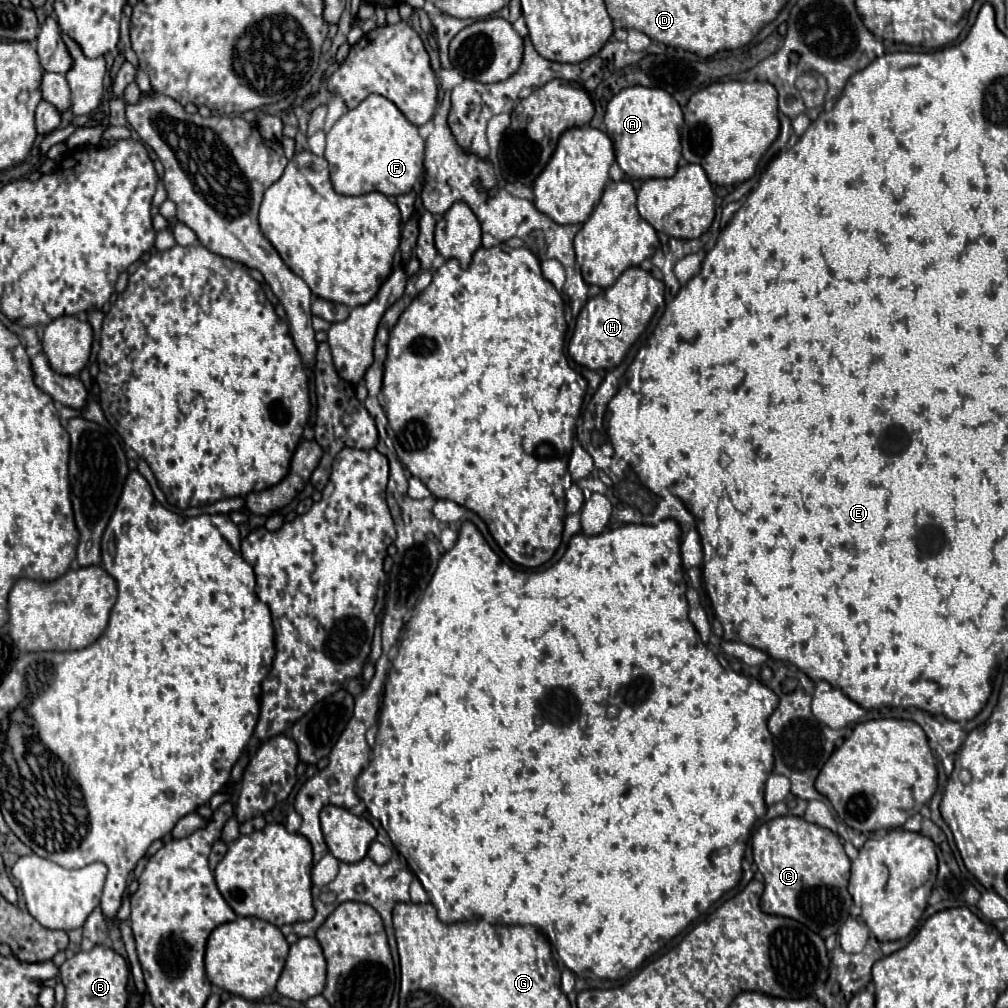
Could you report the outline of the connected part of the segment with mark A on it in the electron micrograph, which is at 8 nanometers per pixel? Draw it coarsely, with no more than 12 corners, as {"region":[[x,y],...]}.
{"region":[[630,86],[606,106],[616,162],[630,178],[670,178],[680,104]]}

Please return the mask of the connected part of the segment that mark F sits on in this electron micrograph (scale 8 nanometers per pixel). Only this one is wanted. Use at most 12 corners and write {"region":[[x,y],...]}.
{"region":[[370,94],[326,132],[338,194],[410,192],[424,140]]}

